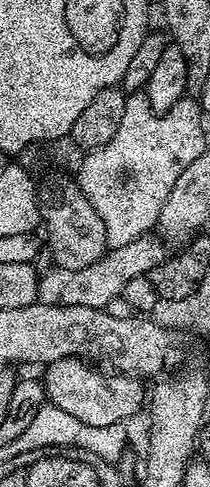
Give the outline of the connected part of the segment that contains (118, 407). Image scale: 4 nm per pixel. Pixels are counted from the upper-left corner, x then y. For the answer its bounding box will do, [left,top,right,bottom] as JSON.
[43,356,147,426]

